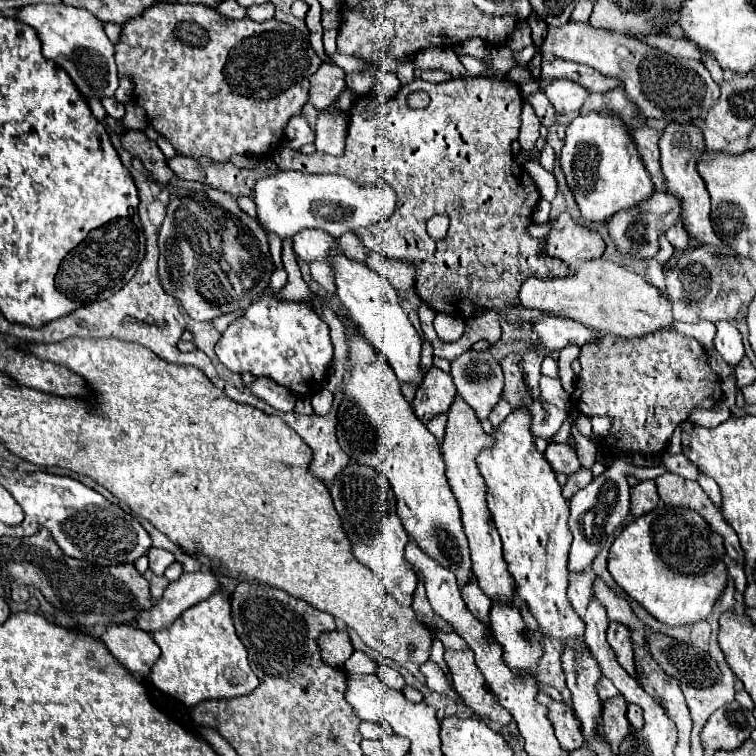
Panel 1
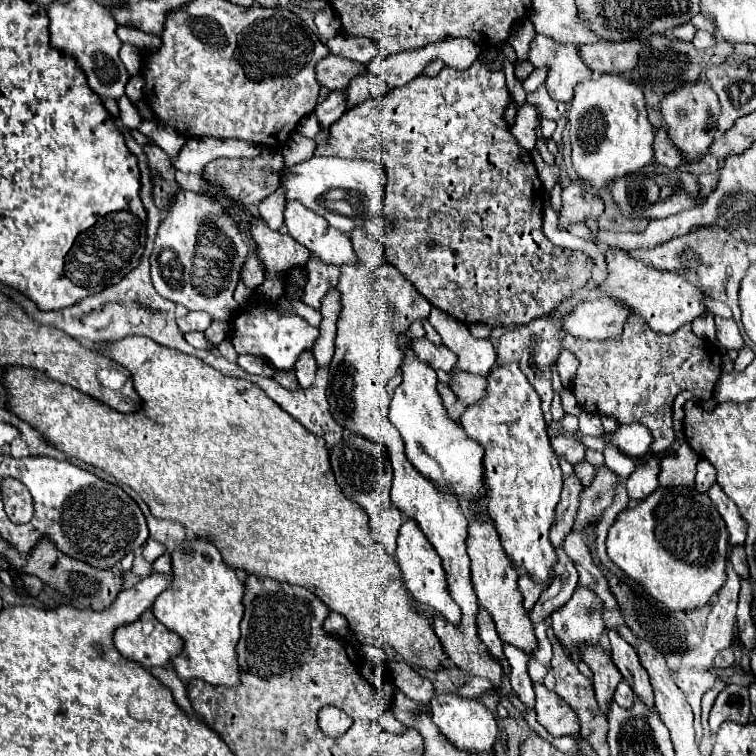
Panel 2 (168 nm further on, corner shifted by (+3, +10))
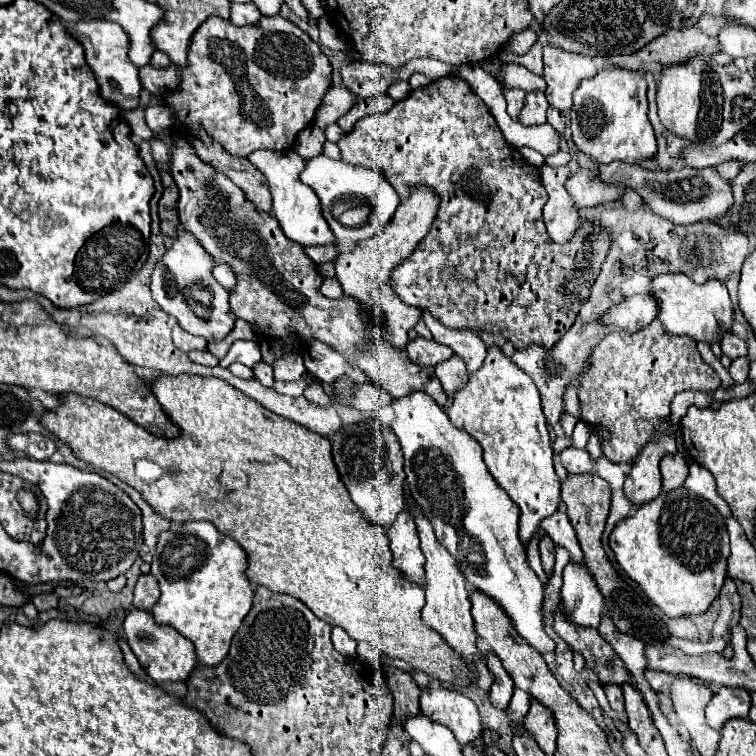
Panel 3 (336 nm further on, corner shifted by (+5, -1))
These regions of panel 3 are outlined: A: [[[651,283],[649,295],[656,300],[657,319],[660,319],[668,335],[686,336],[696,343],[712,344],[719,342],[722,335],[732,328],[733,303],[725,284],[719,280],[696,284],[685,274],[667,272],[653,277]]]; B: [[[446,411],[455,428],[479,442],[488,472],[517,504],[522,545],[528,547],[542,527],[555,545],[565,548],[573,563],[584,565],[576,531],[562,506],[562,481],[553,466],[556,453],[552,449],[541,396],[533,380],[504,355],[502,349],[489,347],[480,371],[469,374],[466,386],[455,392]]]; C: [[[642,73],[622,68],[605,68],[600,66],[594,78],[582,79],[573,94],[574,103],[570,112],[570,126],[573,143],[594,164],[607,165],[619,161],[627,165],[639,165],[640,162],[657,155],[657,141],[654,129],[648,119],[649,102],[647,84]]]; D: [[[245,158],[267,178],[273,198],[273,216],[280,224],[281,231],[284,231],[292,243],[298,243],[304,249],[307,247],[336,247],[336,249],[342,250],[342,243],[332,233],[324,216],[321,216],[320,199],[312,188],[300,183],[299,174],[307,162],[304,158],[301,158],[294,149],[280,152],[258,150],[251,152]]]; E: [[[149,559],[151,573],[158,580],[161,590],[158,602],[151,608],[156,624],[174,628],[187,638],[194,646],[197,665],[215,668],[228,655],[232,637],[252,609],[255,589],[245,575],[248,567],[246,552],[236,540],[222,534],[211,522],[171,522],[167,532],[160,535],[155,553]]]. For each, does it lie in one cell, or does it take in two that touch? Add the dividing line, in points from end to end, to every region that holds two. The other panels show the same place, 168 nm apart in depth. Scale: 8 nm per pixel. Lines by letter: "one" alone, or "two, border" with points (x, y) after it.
A: one
B: two, border (561, 506), (545, 518), (539, 524), (540, 526)
C: one
D: one
E: one

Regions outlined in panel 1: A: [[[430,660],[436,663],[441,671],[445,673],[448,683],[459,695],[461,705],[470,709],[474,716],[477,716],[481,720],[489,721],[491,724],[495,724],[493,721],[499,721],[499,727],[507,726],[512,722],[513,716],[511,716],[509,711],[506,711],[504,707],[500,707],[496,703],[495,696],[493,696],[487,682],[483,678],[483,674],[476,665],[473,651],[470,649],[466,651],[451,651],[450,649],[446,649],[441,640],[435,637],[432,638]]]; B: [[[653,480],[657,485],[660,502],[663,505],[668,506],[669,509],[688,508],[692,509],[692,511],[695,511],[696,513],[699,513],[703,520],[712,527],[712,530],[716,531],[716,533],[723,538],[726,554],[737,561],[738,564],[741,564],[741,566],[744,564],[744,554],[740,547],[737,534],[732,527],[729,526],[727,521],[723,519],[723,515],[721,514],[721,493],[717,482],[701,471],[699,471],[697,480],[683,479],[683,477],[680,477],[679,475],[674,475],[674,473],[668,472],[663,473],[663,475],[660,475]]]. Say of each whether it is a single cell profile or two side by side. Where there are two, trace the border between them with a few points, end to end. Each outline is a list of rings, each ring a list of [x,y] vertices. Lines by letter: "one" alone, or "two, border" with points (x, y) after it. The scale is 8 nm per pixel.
A: two, border (446, 649), (443, 655), (451, 684)
B: two, border (696, 480), (708, 498), (719, 508)

